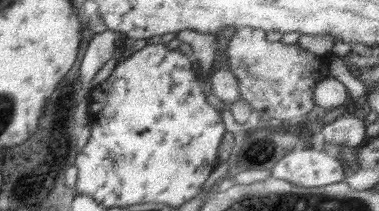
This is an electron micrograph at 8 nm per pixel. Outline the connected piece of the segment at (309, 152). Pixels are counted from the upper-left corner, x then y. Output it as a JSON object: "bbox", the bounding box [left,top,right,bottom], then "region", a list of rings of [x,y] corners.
{"bbox":[270,147,347,188],"region":[[[312,147],[293,148],[275,163],[270,172],[277,179],[313,188],[344,181],[347,174],[335,157],[334,149],[319,151]]]}

